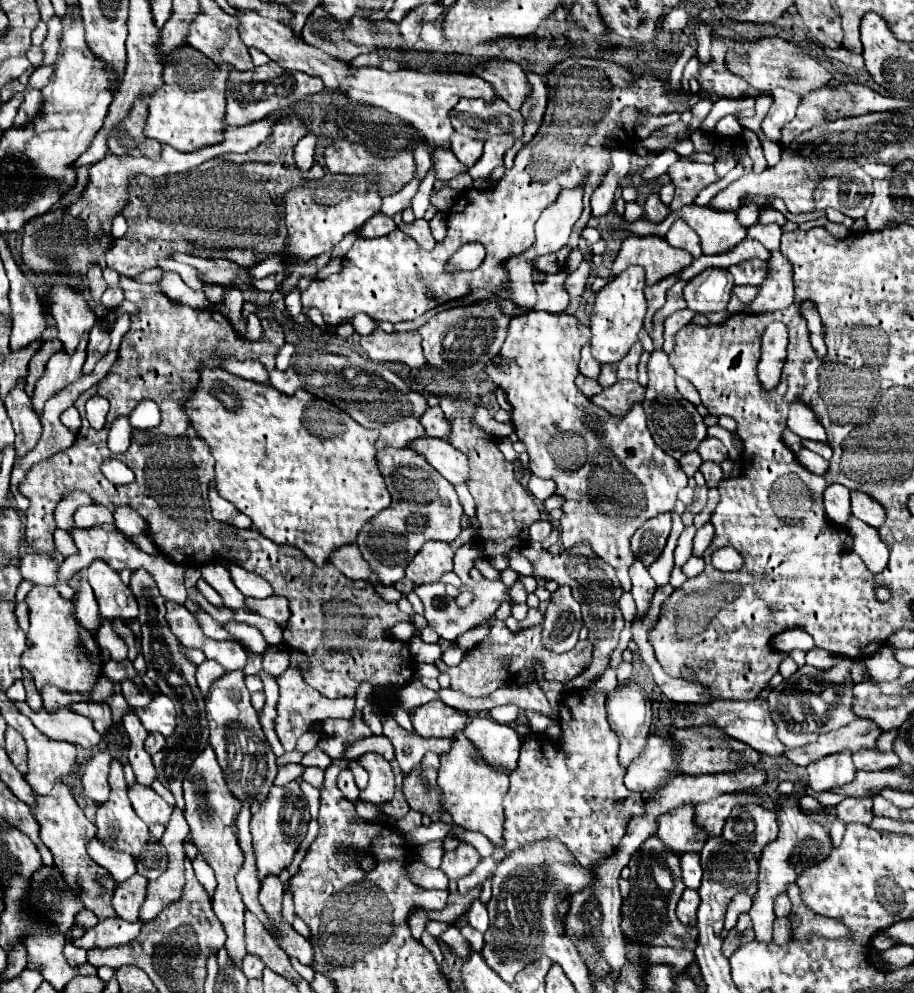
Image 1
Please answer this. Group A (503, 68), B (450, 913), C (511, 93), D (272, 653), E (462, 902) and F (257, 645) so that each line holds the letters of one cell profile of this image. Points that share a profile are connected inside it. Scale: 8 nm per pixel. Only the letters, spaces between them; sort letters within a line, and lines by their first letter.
A C
B E
D
F

